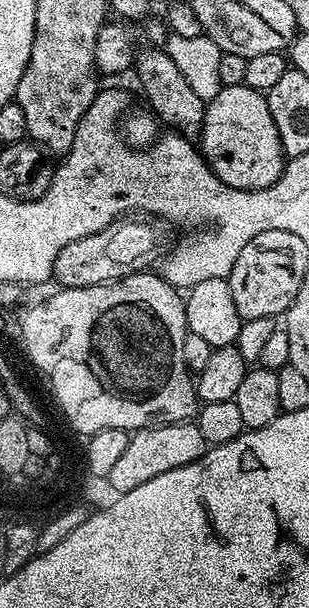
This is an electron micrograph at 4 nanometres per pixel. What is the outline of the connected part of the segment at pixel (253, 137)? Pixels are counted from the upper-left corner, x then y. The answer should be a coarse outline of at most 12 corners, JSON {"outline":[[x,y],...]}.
{"outline":[[245,84],[207,102],[198,148],[235,189],[286,162],[267,96]]}

